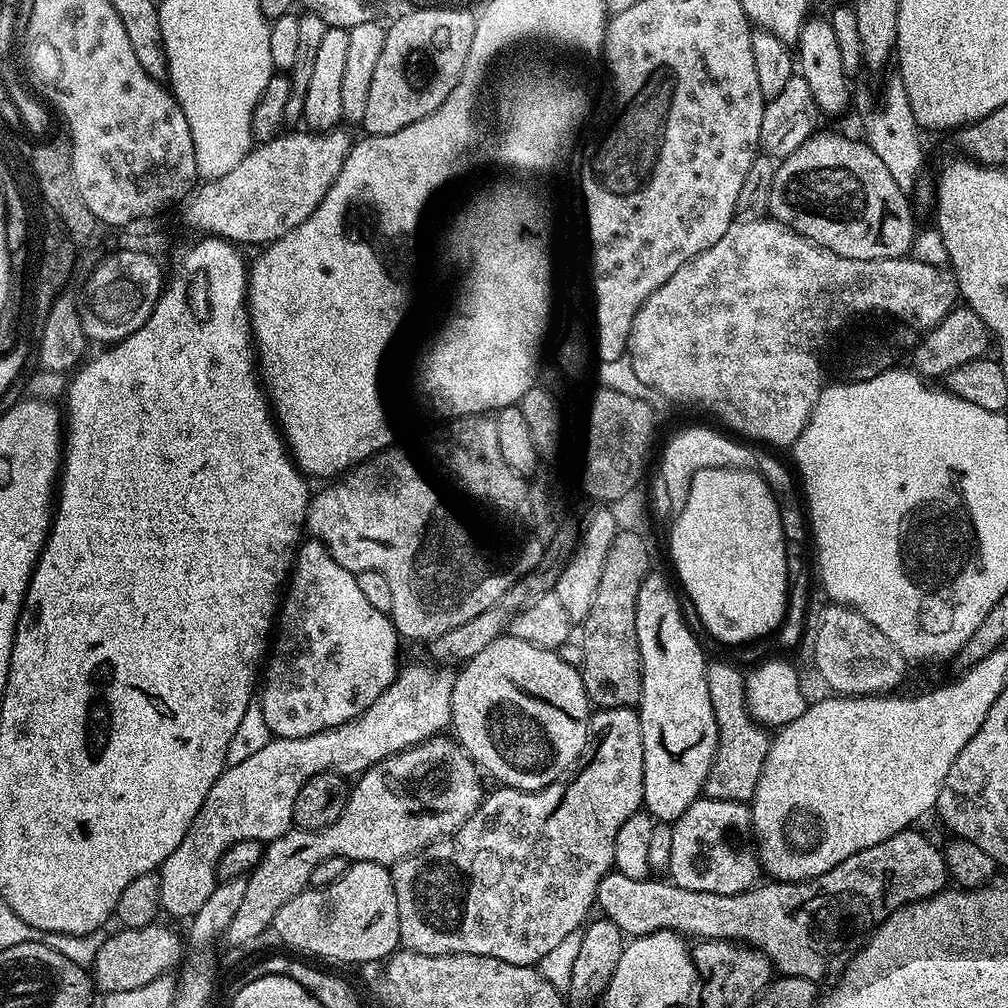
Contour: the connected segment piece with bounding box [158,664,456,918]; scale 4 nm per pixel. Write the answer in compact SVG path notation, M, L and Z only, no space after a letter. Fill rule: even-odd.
M416 664L410 668L401 667L397 671L396 681L362 715L342 726L327 728L302 738L273 738L266 746L262 746L262 750L258 750L258 754L246 758L246 762L228 764L223 774L214 782L214 786L210 786L210 794L206 794L206 802L202 802L202 810L198 810L178 850L167 856L158 869L162 886L161 909L172 916L185 918L191 918L198 910L202 910L206 898L210 898L218 883L218 858L222 858L222 854L230 846L234 846L234 842L267 842L286 834L288 829L293 827L294 798L298 798L298 790L302 790L302 786L306 786L310 778L323 772L356 778L367 768L374 767L379 760L402 752L405 748L414 748L433 736L441 735L452 723L452 691L456 677L447 667L432 667L436 668L427 668L424 664Z

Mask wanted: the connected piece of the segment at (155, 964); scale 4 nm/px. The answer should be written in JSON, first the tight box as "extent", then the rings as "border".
{"extent":[90,923,186,993],"border":[[[163,923],[148,924],[144,928],[121,927],[120,932],[112,932],[98,950],[98,958],[92,963],[90,975],[97,989],[101,993],[121,992],[122,990],[138,990],[138,986],[146,986],[150,982],[159,980],[160,977],[175,973],[181,967],[186,956],[186,944],[172,928],[163,928]]]}

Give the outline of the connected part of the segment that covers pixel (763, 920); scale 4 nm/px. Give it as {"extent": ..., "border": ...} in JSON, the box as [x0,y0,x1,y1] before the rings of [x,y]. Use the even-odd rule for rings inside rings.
{"extent":[595,831,950,981],"border":[[[916,831],[899,832],[886,838],[886,842],[878,842],[878,846],[870,846],[846,858],[846,862],[838,862],[840,872],[832,869],[832,876],[827,876],[830,870],[826,870],[826,874],[812,880],[760,882],[738,894],[706,894],[702,890],[686,890],[664,878],[626,878],[626,874],[613,870],[598,882],[595,907],[601,908],[606,919],[629,937],[651,932],[679,932],[685,938],[735,940],[763,952],[780,976],[816,981],[820,968],[812,966],[812,934],[804,908],[806,900],[820,892],[828,894],[848,888],[870,896],[886,894],[886,904],[892,906],[888,910],[889,916],[904,904],[945,891],[947,884],[944,883],[949,883],[950,877],[943,851]],[[850,874],[854,876],[852,882],[848,880]]]}

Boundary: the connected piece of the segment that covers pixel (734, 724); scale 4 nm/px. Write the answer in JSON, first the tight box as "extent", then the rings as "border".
{"extent":[703,663,769,801],"border":[[[709,663],[704,673],[706,687],[710,690],[710,706],[714,706],[714,722],[718,722],[718,746],[710,774],[704,783],[703,795],[710,800],[751,801],[766,762],[769,733],[748,712],[743,671],[739,672],[732,664]]]}

